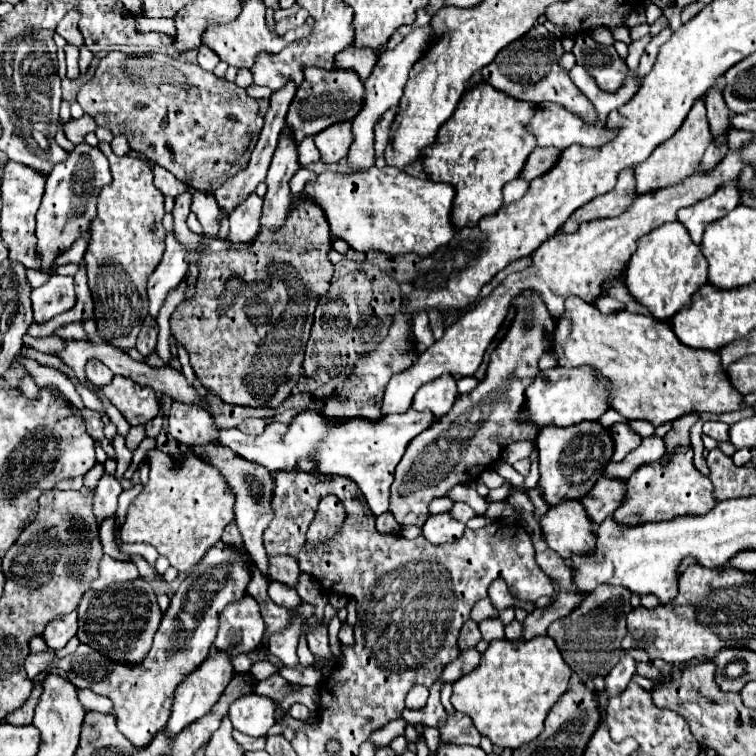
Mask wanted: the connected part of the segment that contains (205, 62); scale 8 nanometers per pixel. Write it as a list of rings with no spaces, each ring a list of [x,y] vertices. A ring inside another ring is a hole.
[[[199,46],[199,66],[203,70],[213,70],[217,64],[219,64],[219,56],[207,46]]]

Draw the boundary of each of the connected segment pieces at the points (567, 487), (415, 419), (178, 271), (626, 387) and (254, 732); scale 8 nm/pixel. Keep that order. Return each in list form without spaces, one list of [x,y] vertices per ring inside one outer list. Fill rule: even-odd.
[[[581,422],[579,426],[569,426],[563,430],[547,426],[547,430],[539,430],[535,444],[539,450],[539,488],[543,490],[543,498],[549,506],[557,506],[565,500],[581,500],[603,476],[605,470],[601,468],[613,454],[609,430],[599,422]]]
[[[409,408],[403,414],[387,414],[379,420],[367,418],[327,418],[319,412],[301,412],[291,424],[269,422],[259,436],[243,434],[237,428],[223,430],[219,442],[235,450],[235,454],[249,462],[259,462],[267,470],[297,470],[299,458],[315,460],[315,468],[323,474],[339,474],[351,478],[363,492],[373,514],[389,510],[389,488],[393,484],[395,466],[399,464],[407,444],[419,432],[433,424],[431,412],[417,412]]]
[[[171,232],[167,236],[167,250],[163,254],[163,260],[155,268],[155,272],[149,276],[147,282],[147,294],[149,294],[149,314],[157,318],[169,290],[173,290],[187,272],[187,258],[185,248],[177,242],[175,234]]]
[[[567,298],[565,312],[557,318],[553,332],[547,332],[549,352],[557,358],[557,364],[563,368],[579,368],[591,366],[601,376],[605,376],[611,384],[609,388],[609,404],[621,416],[629,420],[647,420],[653,426],[663,422],[673,422],[687,412],[733,412],[745,408],[741,402],[741,394],[735,394],[731,382],[727,382],[727,374],[721,370],[719,354],[709,350],[697,350],[685,346],[677,340],[673,330],[645,314],[633,314],[627,310],[615,314],[603,314],[593,304],[583,302],[581,298]]]
[[[243,694],[235,704],[231,704],[229,718],[233,728],[249,736],[265,736],[265,732],[275,724],[273,720],[273,700],[259,694]]]

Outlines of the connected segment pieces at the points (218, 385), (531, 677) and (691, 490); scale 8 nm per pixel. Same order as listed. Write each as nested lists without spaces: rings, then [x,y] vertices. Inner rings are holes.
[[[309,198],[291,200],[287,218],[279,230],[261,230],[257,248],[247,252],[213,252],[199,260],[199,276],[191,300],[181,302],[171,314],[171,334],[191,356],[195,376],[205,388],[229,404],[277,408],[297,384],[313,312],[321,296],[329,292],[333,264],[329,262],[331,232],[325,212]]]
[[[547,634],[531,640],[493,640],[481,654],[481,664],[453,682],[451,704],[469,714],[475,728],[495,746],[519,748],[543,732],[543,720],[551,706],[565,694],[571,668],[563,662],[555,640]]]
[[[679,448],[677,454],[663,464],[663,460],[641,466],[631,478],[627,478],[625,502],[615,510],[615,520],[621,524],[637,526],[643,522],[661,522],[677,516],[703,516],[715,506],[711,480],[701,474],[693,464],[693,450]]]

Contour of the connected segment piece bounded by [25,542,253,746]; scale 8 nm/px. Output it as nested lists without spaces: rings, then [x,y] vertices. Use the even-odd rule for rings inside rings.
[[[223,542],[211,546],[173,594],[153,646],[139,664],[113,662],[103,658],[101,652],[91,650],[91,646],[79,644],[77,652],[63,662],[53,658],[51,652],[29,654],[25,660],[27,676],[35,678],[47,666],[63,668],[77,688],[91,688],[95,694],[111,698],[119,732],[123,732],[123,736],[127,736],[135,746],[147,746],[147,742],[167,726],[177,684],[207,658],[219,630],[219,612],[223,612],[227,604],[239,602],[245,596],[247,584],[251,582],[251,566],[253,560],[247,552],[235,550]],[[181,612],[185,612],[185,622],[179,618]]]

